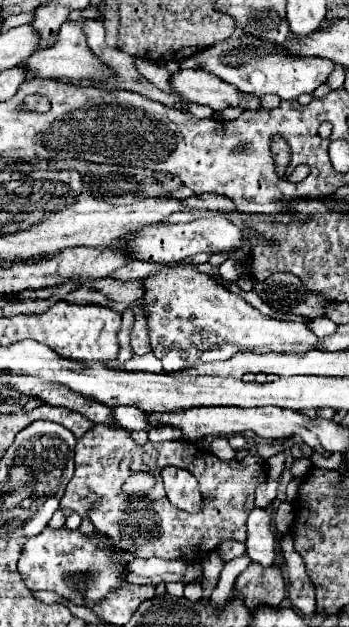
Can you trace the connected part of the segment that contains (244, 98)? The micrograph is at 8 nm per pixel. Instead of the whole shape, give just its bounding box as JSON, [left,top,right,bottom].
[170,70,262,110]

